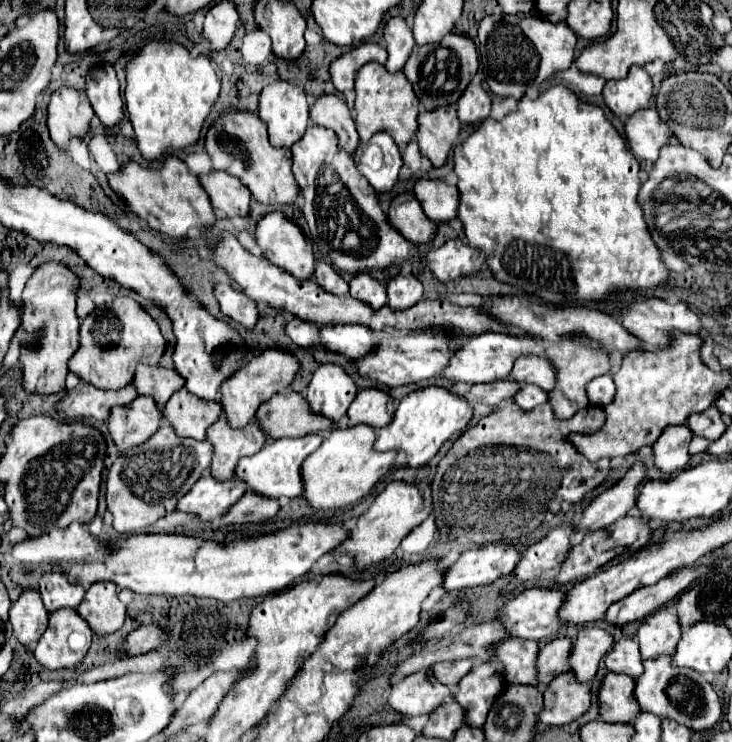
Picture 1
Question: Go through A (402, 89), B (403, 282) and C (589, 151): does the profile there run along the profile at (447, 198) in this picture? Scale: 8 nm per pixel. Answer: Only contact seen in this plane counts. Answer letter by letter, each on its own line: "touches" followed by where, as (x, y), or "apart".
A: apart
B: apart
C: touches (458, 199)

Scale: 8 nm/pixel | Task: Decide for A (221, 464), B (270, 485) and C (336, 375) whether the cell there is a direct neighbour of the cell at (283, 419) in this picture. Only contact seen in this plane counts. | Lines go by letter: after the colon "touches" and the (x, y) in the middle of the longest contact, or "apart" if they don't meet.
A: touches (263, 428)
B: touches (294, 436)
C: touches (318, 413)

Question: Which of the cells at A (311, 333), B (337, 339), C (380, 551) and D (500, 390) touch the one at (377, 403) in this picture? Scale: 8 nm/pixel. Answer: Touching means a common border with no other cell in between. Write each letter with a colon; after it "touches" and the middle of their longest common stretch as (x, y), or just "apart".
A: apart
B: apart
C: apart
D: apart

